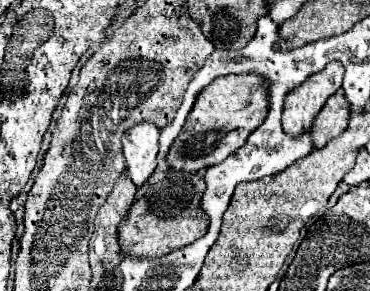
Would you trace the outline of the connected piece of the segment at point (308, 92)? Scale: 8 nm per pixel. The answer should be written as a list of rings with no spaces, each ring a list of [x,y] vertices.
[[[332,60],[330,64],[326,64],[324,70],[312,74],[300,86],[290,90],[284,98],[284,130],[292,136],[308,132],[318,108],[322,108],[322,104],[342,86],[342,76],[342,62]]]

